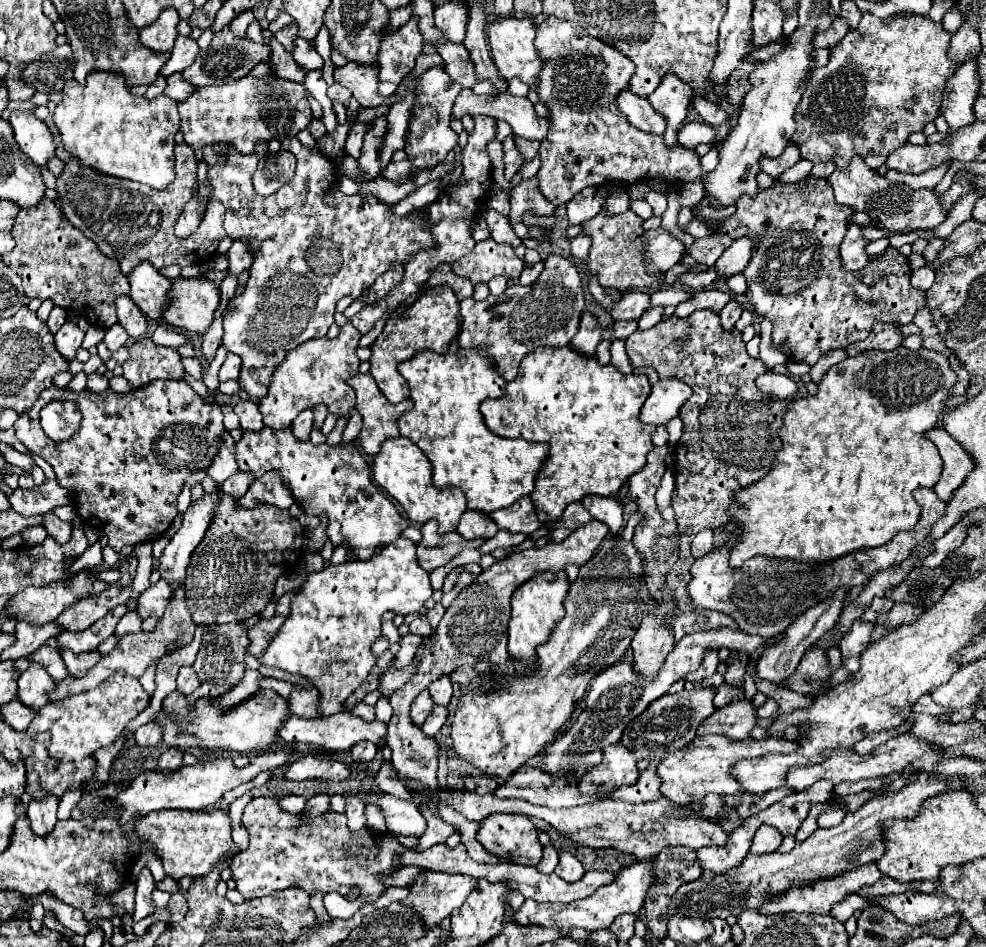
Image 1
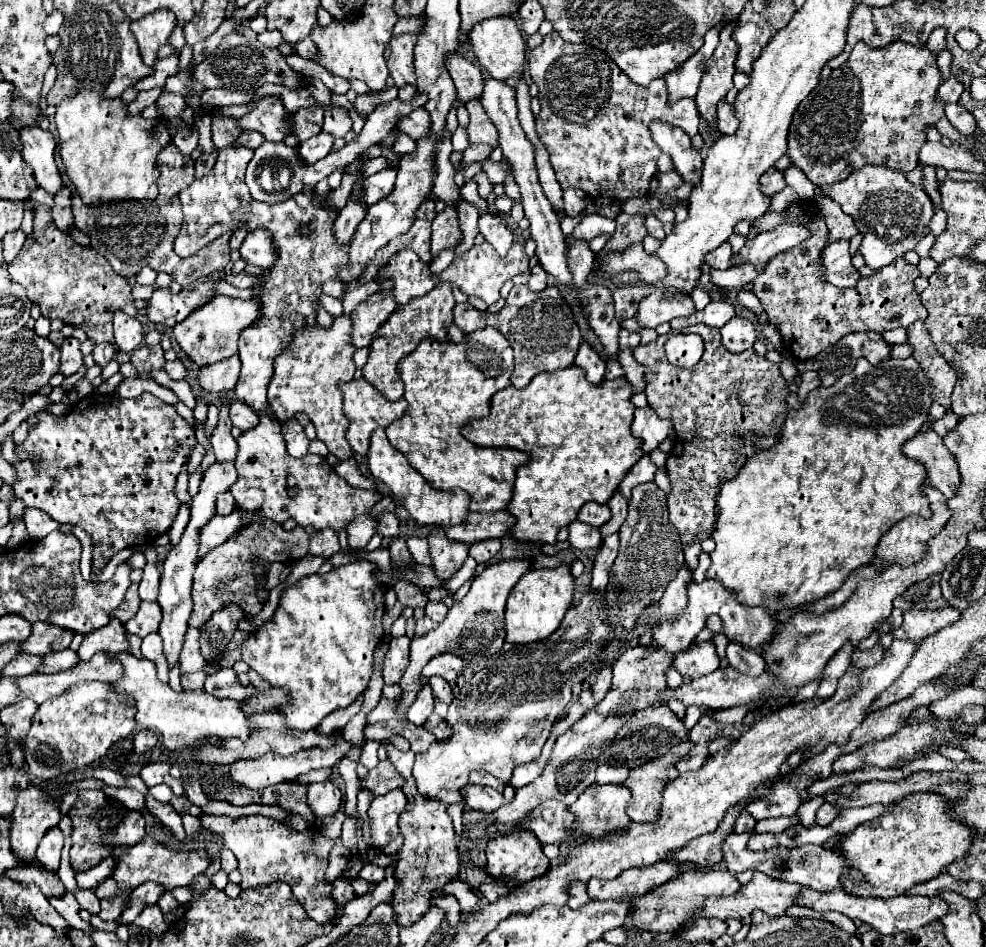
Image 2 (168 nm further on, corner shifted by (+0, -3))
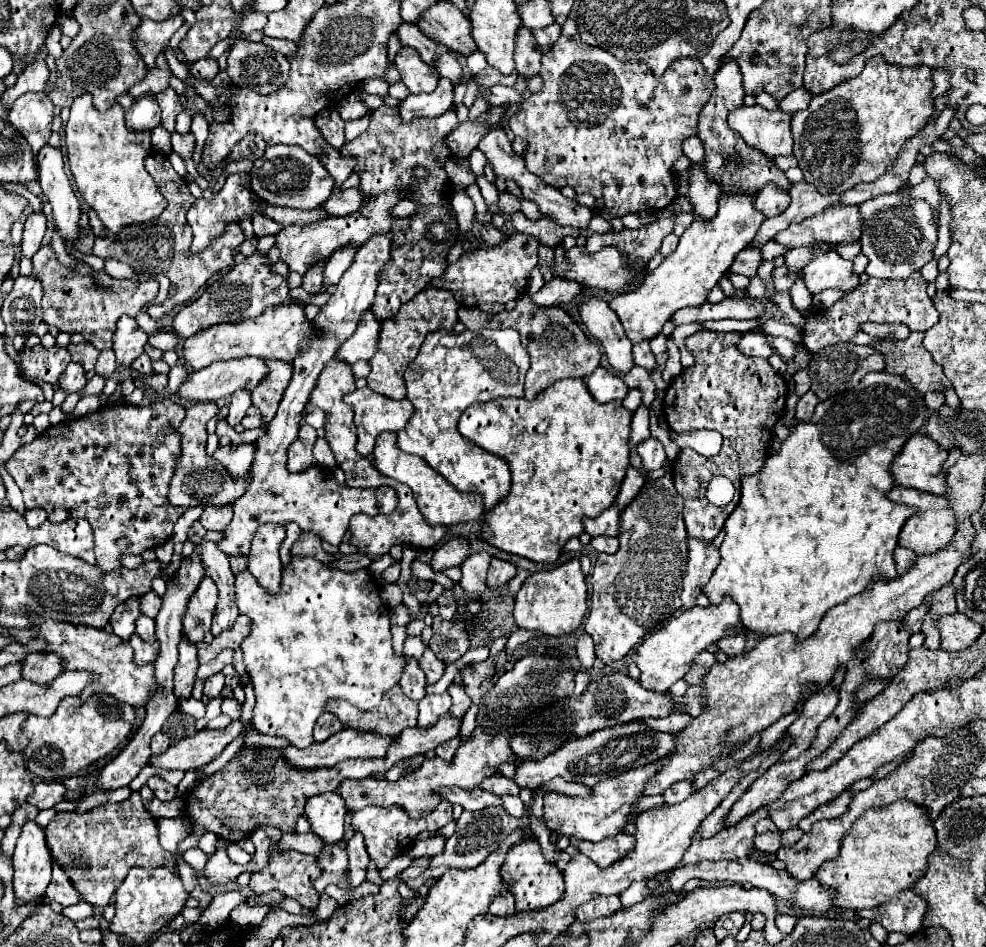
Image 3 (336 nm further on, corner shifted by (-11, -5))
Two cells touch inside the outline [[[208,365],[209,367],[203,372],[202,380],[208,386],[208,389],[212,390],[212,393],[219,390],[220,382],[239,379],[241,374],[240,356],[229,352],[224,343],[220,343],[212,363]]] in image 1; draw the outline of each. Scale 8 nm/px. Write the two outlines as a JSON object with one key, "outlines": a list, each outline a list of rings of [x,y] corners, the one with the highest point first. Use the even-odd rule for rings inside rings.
{"outlines":[[[[220,343],[218,349],[216,349],[216,354],[212,359],[212,363],[209,363],[209,367],[203,372],[203,382],[208,386],[209,390],[212,390],[212,393],[216,393],[219,390],[219,370],[227,358],[229,351],[226,349],[224,343]]],[[[229,352],[219,370],[219,382],[239,379],[241,374],[241,358],[238,354]]]]}

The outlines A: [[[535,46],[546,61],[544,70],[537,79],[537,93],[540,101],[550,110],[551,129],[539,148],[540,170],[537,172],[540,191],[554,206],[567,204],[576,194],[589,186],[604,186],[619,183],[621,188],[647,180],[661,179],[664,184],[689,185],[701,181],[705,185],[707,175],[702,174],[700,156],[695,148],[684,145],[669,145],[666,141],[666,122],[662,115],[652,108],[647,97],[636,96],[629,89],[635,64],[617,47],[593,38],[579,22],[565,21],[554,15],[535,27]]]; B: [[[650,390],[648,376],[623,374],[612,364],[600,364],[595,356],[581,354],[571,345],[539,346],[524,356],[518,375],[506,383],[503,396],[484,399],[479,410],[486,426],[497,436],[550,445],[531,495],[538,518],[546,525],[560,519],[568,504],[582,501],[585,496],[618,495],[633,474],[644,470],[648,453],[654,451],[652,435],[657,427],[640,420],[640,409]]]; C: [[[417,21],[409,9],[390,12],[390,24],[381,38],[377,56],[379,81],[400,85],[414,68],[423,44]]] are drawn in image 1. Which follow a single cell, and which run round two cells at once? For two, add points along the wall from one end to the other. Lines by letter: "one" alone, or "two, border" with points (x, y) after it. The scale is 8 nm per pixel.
A: two, border (627, 88), (622, 89), (615, 96), (617, 108), (636, 127), (665, 135)
B: one
C: two, border (412, 14), (396, 28), (386, 31)

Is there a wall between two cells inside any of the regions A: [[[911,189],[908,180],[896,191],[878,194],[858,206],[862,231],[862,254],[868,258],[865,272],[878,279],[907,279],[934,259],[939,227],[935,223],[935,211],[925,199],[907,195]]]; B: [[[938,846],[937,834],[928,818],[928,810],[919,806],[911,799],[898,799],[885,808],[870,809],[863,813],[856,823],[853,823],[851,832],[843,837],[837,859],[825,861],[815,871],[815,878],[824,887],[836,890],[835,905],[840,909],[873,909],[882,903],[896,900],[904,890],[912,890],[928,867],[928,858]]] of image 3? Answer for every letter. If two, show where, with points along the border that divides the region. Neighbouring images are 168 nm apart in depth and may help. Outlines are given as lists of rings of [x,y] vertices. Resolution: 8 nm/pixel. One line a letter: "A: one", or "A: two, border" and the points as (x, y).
A: one
B: one

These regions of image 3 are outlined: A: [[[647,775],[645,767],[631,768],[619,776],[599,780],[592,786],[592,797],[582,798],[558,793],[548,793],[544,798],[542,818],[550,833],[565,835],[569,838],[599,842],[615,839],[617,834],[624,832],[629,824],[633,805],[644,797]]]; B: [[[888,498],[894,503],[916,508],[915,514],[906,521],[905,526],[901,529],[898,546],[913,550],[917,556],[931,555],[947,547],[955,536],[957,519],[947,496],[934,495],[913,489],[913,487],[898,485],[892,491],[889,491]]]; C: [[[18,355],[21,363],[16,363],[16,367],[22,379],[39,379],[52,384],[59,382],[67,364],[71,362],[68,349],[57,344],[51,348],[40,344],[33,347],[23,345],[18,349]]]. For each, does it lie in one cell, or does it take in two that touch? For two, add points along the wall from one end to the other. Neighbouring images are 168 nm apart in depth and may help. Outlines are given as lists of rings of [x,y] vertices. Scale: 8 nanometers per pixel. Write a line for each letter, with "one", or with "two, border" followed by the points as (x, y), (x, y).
A: one
B: one
C: one

